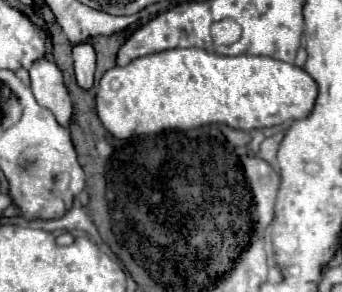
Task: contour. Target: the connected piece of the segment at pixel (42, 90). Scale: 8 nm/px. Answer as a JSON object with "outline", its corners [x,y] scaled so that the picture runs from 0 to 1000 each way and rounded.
{"outline":[[[140,199],[105,205],[88,233],[88,295],[105,349],[140,370],[164,397],[170,425],[199,432],[211,397],[211,349],[170,226]]]}

